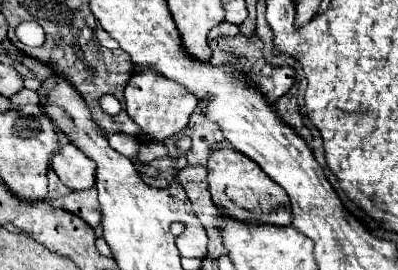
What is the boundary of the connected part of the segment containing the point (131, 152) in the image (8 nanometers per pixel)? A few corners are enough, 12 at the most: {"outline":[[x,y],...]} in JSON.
{"outline":[[107,134],[109,144],[135,164],[139,174],[145,166],[137,160],[139,142],[127,134]]}

